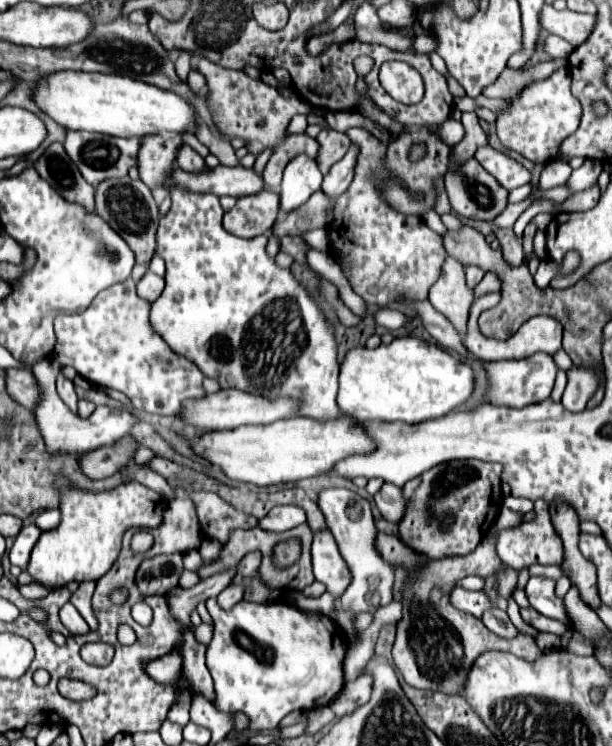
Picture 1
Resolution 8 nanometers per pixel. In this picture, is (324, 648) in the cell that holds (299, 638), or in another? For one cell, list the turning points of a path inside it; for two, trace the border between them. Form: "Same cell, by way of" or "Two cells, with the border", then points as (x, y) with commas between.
Same cell, by way of (309, 650)

